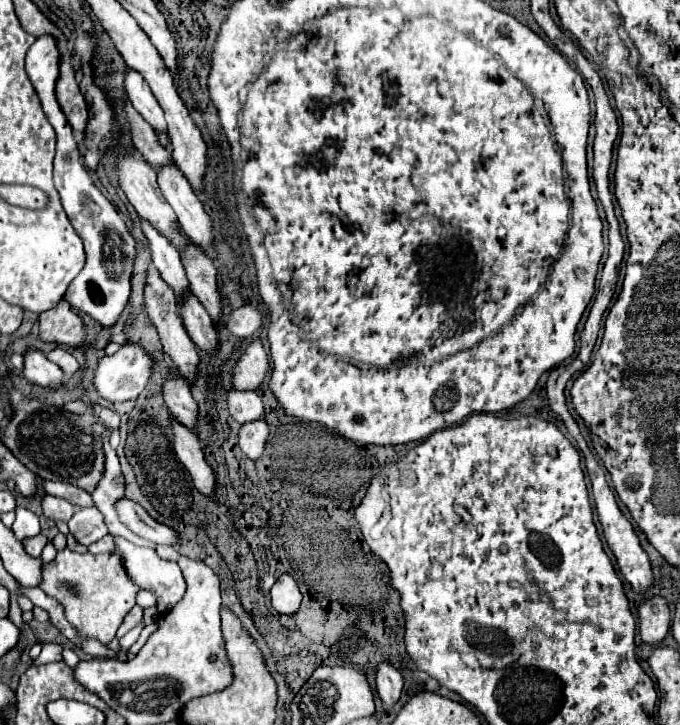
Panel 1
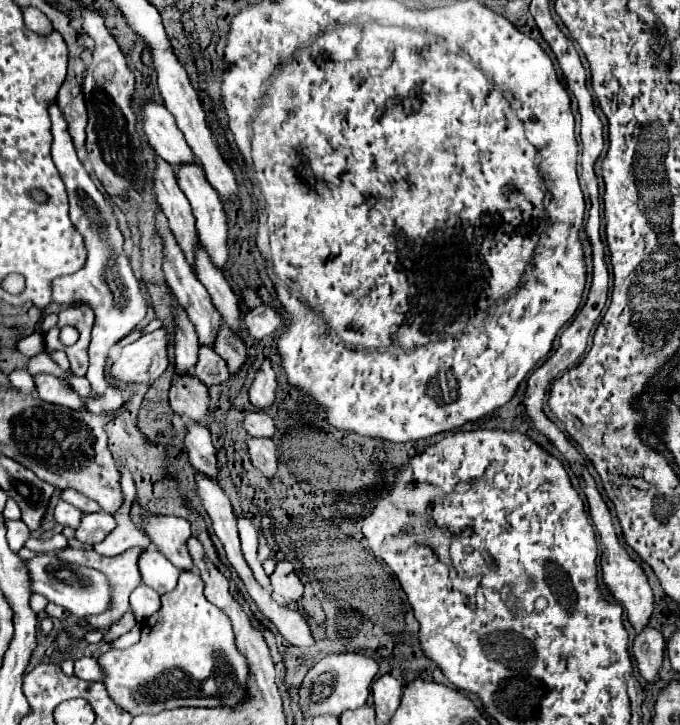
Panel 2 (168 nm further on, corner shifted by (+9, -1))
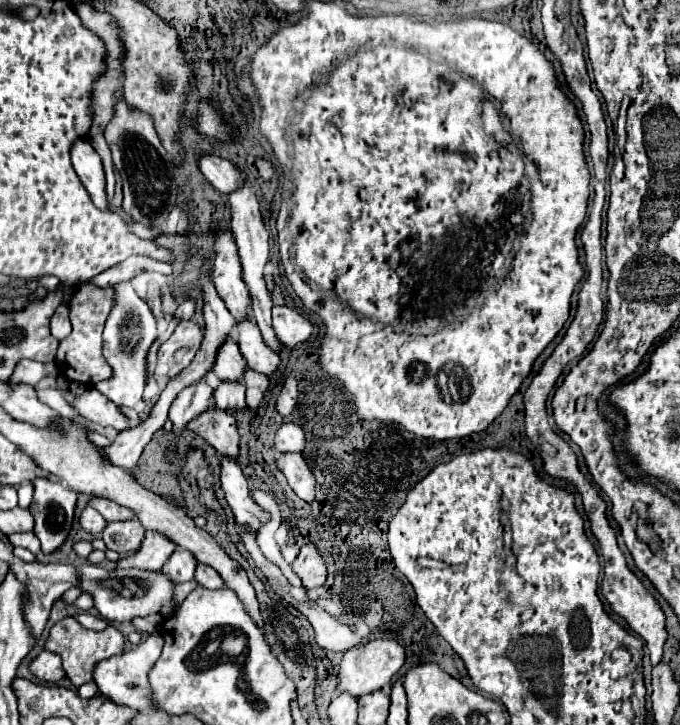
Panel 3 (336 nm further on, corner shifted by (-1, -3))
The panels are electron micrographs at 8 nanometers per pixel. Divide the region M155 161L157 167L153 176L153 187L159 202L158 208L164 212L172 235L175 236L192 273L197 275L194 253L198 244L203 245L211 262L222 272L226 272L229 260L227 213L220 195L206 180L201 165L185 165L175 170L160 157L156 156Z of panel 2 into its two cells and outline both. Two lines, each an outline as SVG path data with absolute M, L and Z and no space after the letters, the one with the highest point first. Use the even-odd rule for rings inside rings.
M155 157L156 171L153 176L153 187L157 194L159 209L162 209L172 235L180 246L184 258L190 265L192 273L197 275L194 267L194 253L197 250L197 233L191 205L175 178L175 169L160 157Z
M185 165L175 171L178 186L188 198L192 215L195 219L195 230L199 245L203 245L211 262L222 272L226 272L229 260L227 213L223 208L223 201L218 192L206 180L201 165Z

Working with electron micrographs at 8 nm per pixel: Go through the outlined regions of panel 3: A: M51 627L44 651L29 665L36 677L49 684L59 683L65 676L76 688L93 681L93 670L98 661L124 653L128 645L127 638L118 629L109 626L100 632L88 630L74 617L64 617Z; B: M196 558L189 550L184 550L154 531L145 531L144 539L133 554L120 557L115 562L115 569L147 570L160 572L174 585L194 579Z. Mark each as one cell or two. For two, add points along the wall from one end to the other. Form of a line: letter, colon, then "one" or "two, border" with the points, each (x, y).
A: two, border (44, 649), (55, 651), (58, 654), (61, 658), (65, 675)
B: two, border (176, 546), (164, 562), (161, 570)

